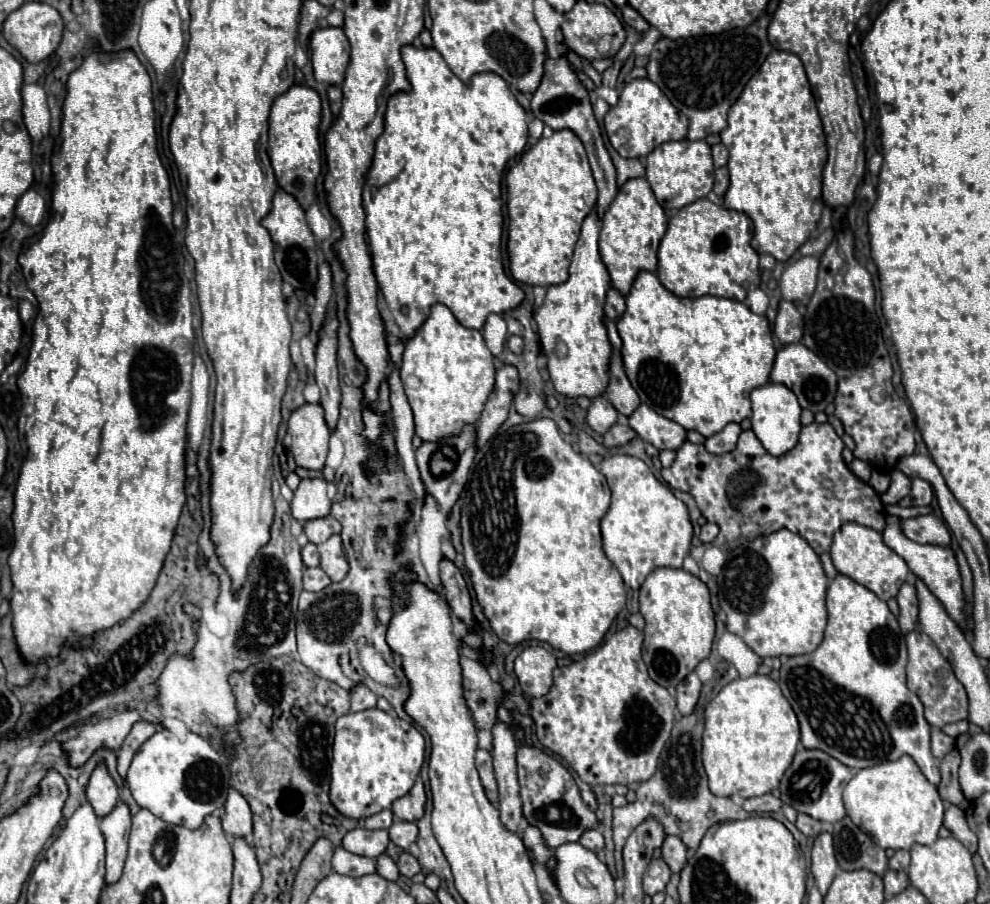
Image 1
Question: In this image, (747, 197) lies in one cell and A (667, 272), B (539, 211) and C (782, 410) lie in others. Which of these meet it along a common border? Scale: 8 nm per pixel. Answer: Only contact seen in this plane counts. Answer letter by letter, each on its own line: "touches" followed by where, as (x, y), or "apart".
A: touches (751, 221)
B: apart
C: apart

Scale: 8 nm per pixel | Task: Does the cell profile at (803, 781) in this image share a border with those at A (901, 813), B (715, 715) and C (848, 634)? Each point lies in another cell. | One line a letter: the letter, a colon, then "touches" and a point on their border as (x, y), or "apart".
A: touches (842, 793)
B: touches (789, 766)
C: touches (829, 755)

